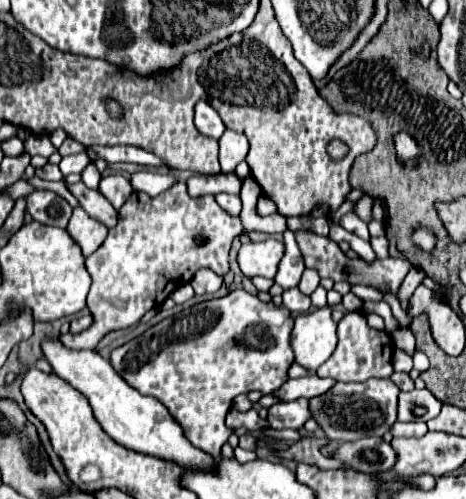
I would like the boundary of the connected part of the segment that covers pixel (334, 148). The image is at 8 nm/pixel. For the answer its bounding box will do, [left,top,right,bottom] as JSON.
[327,140,348,160]

